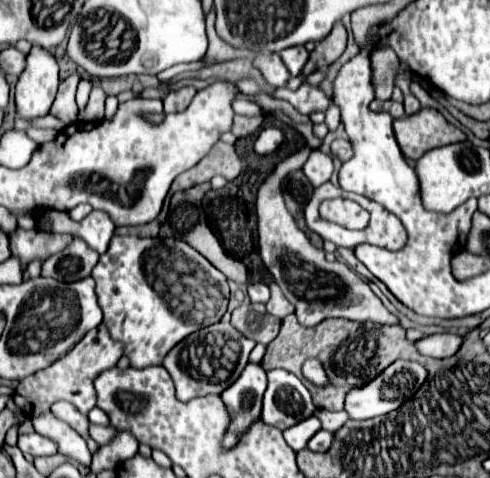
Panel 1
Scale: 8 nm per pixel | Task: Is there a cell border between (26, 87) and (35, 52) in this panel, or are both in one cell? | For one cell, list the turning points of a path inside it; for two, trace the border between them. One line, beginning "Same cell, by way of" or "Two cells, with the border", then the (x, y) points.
Same cell, by way of (38, 70)

